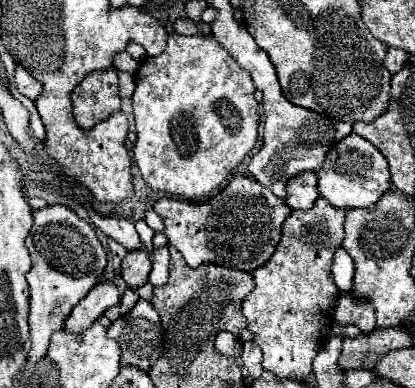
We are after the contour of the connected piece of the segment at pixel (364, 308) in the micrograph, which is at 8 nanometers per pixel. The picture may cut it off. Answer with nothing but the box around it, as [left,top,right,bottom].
[334,293,376,333]

